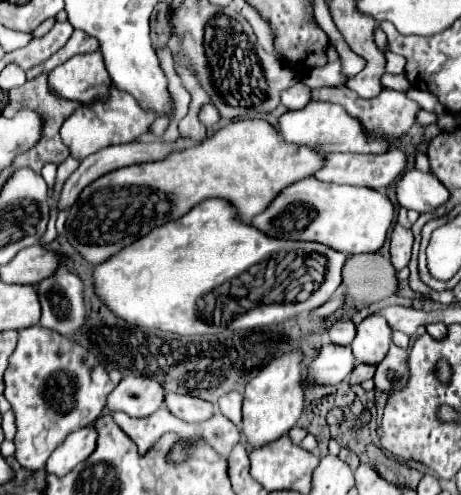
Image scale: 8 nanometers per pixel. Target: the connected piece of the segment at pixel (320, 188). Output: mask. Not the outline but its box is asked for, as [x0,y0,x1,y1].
[249,178,395,256]

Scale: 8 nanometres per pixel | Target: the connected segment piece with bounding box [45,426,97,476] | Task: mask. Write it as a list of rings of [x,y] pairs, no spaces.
[[[87,426],[87,428],[81,428],[73,434],[69,434],[67,440],[51,454],[45,470],[51,474],[57,474],[57,476],[67,474],[79,462],[87,460],[93,454],[95,442],[97,442],[97,430],[93,426]]]

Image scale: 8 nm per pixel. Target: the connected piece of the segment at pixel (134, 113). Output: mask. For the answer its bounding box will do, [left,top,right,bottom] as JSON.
[61,84,161,160]

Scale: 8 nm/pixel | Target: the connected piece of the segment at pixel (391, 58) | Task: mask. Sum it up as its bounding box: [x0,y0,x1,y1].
[385,52,406,74]

